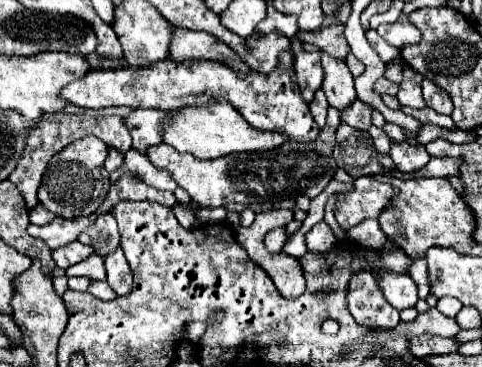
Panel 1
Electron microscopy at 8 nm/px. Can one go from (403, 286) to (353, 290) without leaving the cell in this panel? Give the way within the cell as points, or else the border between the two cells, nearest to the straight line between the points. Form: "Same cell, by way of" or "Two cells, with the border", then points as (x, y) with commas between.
Two cells, with the border (377, 274), (380, 289), (384, 292), (386, 301), (392, 307), (401, 311)

